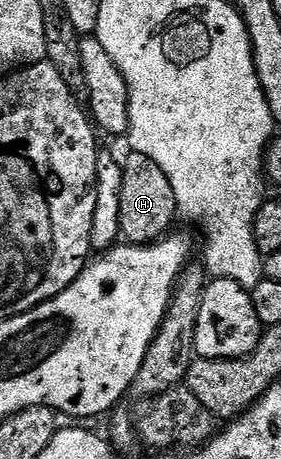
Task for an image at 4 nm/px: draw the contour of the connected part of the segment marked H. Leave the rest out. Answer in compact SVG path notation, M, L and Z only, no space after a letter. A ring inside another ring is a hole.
M133 151L127 152L127 157L122 161L124 183L120 187L120 231L122 237L132 245L151 245L153 241L161 241L171 232L174 217L179 216L176 203L176 191L172 191L172 183L168 183L168 175L148 159L148 155L140 155Z

